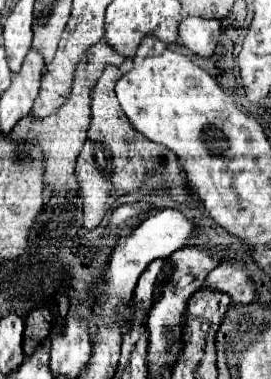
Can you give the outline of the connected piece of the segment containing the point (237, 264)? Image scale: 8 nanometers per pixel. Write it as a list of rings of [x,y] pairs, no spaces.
[[[241,259],[225,261],[215,267],[203,285],[213,291],[229,293],[233,303],[251,303],[255,297],[255,287],[247,277],[245,263]]]

